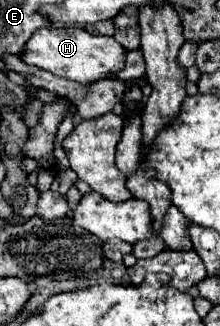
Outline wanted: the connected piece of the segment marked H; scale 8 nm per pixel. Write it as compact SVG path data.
M49 25L37 29L35 35L31 35L31 39L25 43L25 49L19 53L19 57L27 65L35 65L53 75L73 79L79 83L91 83L101 77L107 77L109 73L119 73L125 67L125 53L127 51L113 37L91 35L83 27Z

